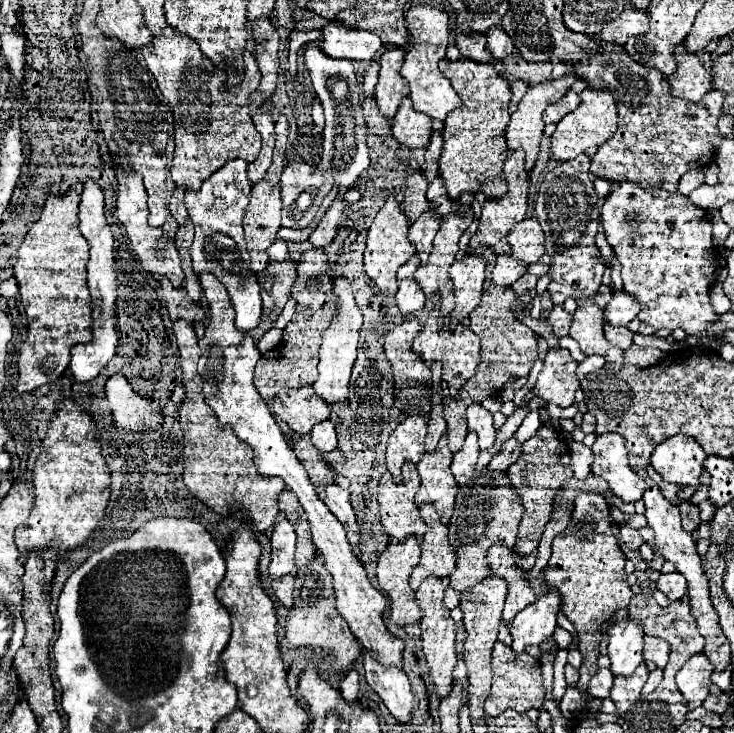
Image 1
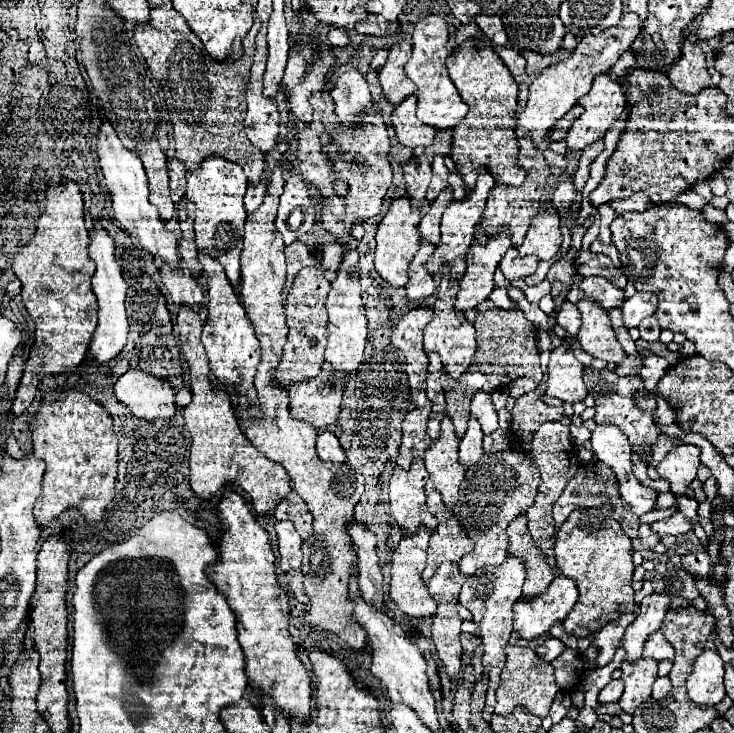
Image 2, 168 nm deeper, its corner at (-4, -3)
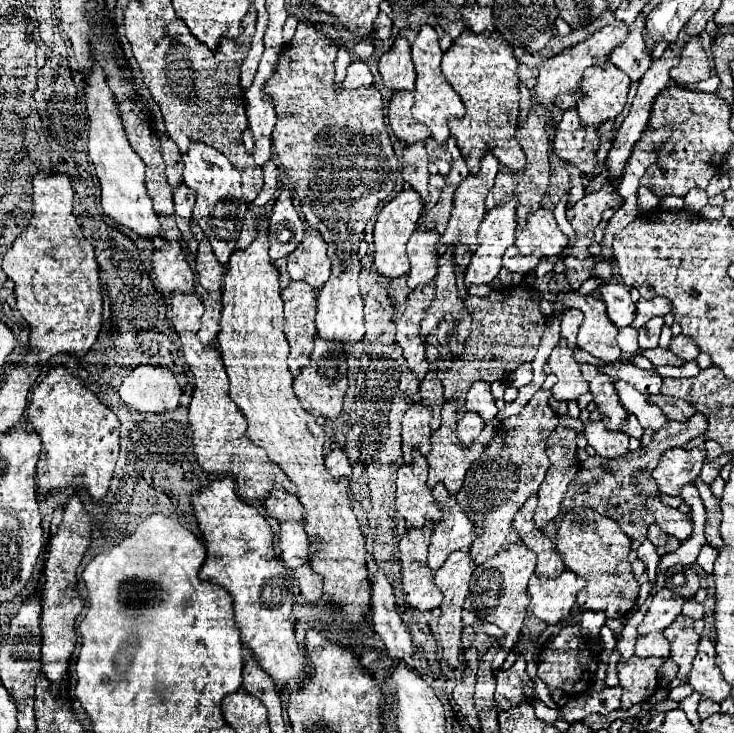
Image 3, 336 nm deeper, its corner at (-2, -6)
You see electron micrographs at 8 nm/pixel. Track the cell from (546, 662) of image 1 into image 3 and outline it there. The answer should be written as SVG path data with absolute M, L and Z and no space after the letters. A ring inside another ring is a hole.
M577 507L567 511L557 529L557 551L565 567L587 581L585 587L577 593L577 605L581 609L621 613L623 617L635 607L639 583L633 579L631 563L627 561L631 539L619 529L613 519L599 515L593 509Z

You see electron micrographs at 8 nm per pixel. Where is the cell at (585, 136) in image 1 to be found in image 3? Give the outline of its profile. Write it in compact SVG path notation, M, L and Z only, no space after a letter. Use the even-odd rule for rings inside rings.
M611 63L585 69L581 81L583 97L577 101L581 125L601 125L615 119L627 103L629 83L629 77Z

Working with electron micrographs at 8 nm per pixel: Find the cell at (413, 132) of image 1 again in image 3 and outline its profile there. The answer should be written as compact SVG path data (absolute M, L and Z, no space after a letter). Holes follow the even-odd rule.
M399 91L391 97L389 101L389 125L395 133L395 137L407 145L425 141L431 133L423 123L417 123L411 117L411 107L413 107L413 93L411 91Z

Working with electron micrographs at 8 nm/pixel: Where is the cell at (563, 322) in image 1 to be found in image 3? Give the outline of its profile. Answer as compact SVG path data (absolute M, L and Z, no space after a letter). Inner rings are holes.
M569 309L569 311L563 315L563 319L561 319L561 337L567 339L567 345L569 345L571 349L577 347L575 339L577 339L577 329L579 329L581 321L583 321L583 313L581 313L579 309Z

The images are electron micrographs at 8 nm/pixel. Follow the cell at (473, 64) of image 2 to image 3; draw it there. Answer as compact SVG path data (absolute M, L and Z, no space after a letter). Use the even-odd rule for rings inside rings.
M465 31L443 53L441 71L467 109L465 117L449 121L449 129L451 135L457 139L457 147L467 161L471 175L477 173L481 159L491 151L491 147L493 155L503 167L511 171L519 171L525 167L525 155L515 139L519 115L517 65L519 63L513 57L513 47L509 47L497 31L489 37L485 37L483 33Z

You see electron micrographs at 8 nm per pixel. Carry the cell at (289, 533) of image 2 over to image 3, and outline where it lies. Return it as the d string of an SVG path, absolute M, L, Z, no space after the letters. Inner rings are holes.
M281 523L279 525L279 559L283 567L297 569L307 563L307 533L303 523Z

